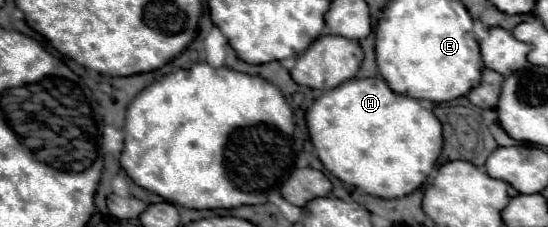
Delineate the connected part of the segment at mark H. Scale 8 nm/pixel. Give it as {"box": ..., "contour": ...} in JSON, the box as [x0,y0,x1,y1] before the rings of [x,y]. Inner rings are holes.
{"box":[305,77,443,199],"contour":[[[381,77],[349,79],[341,83],[341,87],[325,91],[305,111],[305,119],[311,143],[325,169],[343,183],[355,185],[365,193],[383,199],[405,197],[413,193],[417,187],[421,187],[427,181],[429,173],[433,171],[435,161],[441,155],[443,147],[439,119],[431,111],[423,109],[417,99],[407,95],[397,95],[395,91],[391,91],[385,79]]]}

